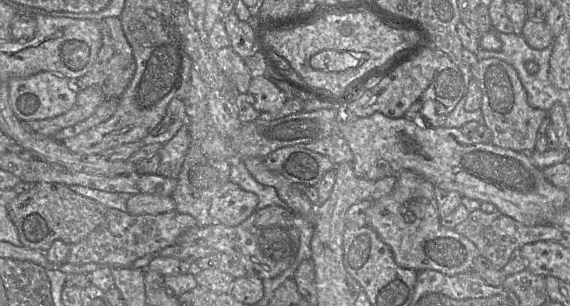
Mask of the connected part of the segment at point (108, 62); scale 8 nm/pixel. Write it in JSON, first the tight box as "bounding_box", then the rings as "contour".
{"bounding_box":[74,17,136,98],"contour":[[[107,17],[101,20],[100,30],[102,46],[96,61],[85,75],[74,81],[74,87],[77,90],[100,87],[107,98],[120,98],[130,84],[136,68],[132,47],[125,36],[120,17]]]}

